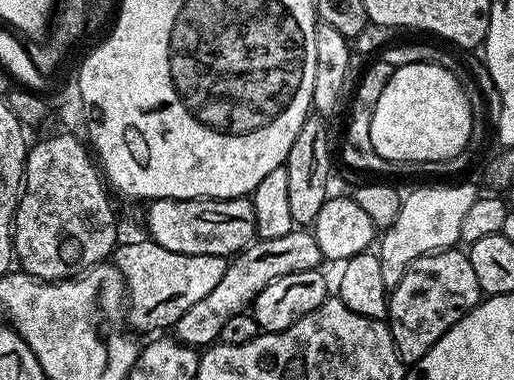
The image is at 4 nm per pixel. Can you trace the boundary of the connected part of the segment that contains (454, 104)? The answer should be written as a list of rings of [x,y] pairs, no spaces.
[[[411,63],[393,70],[382,97],[372,107],[370,141],[389,164],[442,162],[469,146],[472,129],[470,101],[458,75],[433,63]]]

